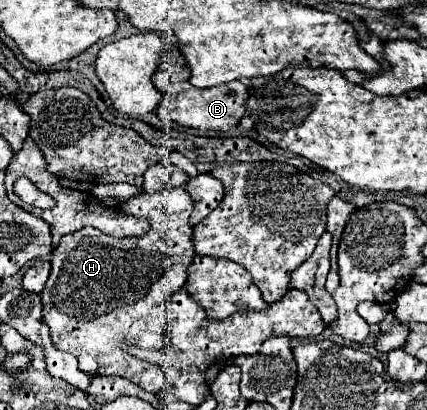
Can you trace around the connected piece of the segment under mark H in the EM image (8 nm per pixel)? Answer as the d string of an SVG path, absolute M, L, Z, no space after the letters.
M167 188L153 194L139 192L121 204L121 212L129 216L145 218L149 222L147 234L135 238L113 238L97 228L85 226L81 230L65 234L59 246L53 250L51 276L47 280L45 290L41 292L43 322L51 330L53 346L57 350L65 350L73 354L79 360L79 366L81 370L85 370L85 374L123 376L151 394L161 394L163 390L169 388L163 370L129 356L119 346L123 340L129 340L145 350L161 350L167 346L167 338L165 338L167 296L185 284L187 268L195 258L193 228L189 224L191 210L193 210L193 200L183 188Z

